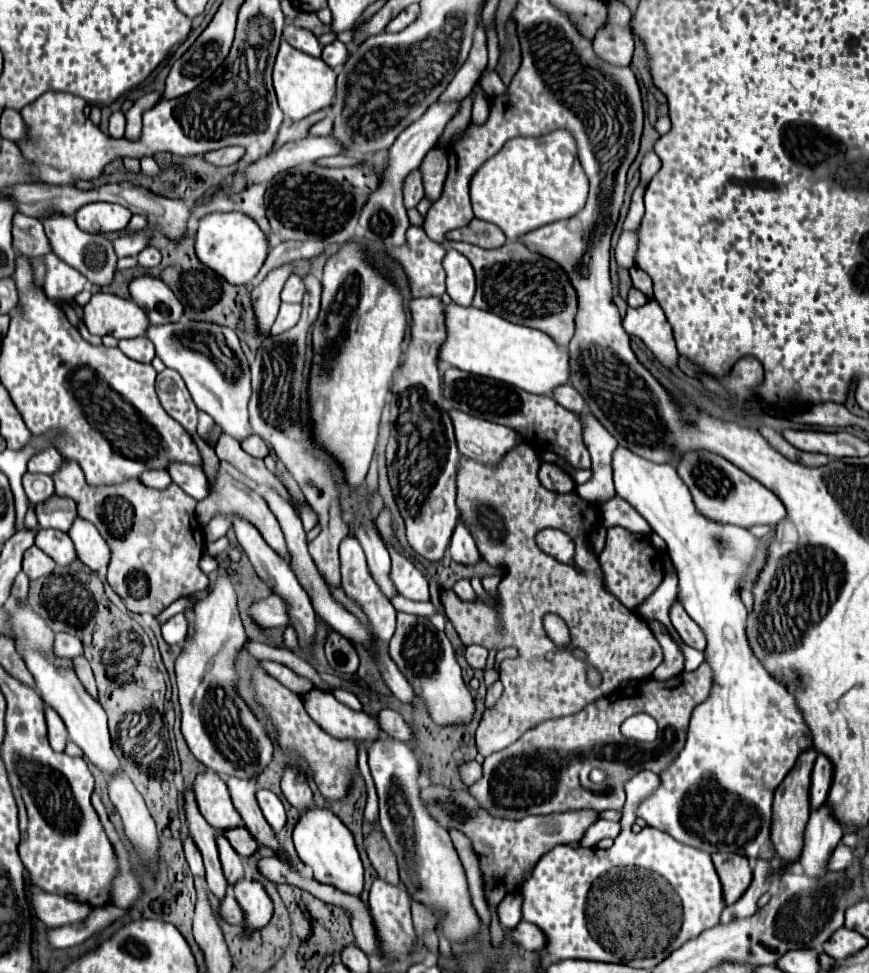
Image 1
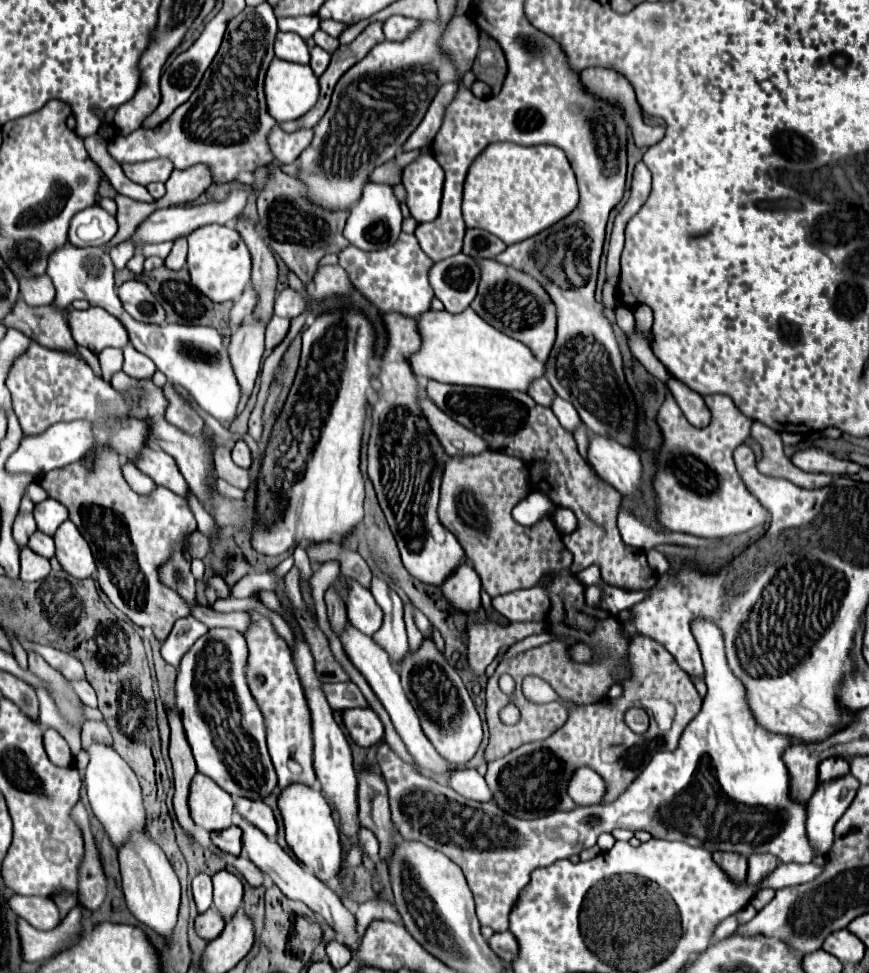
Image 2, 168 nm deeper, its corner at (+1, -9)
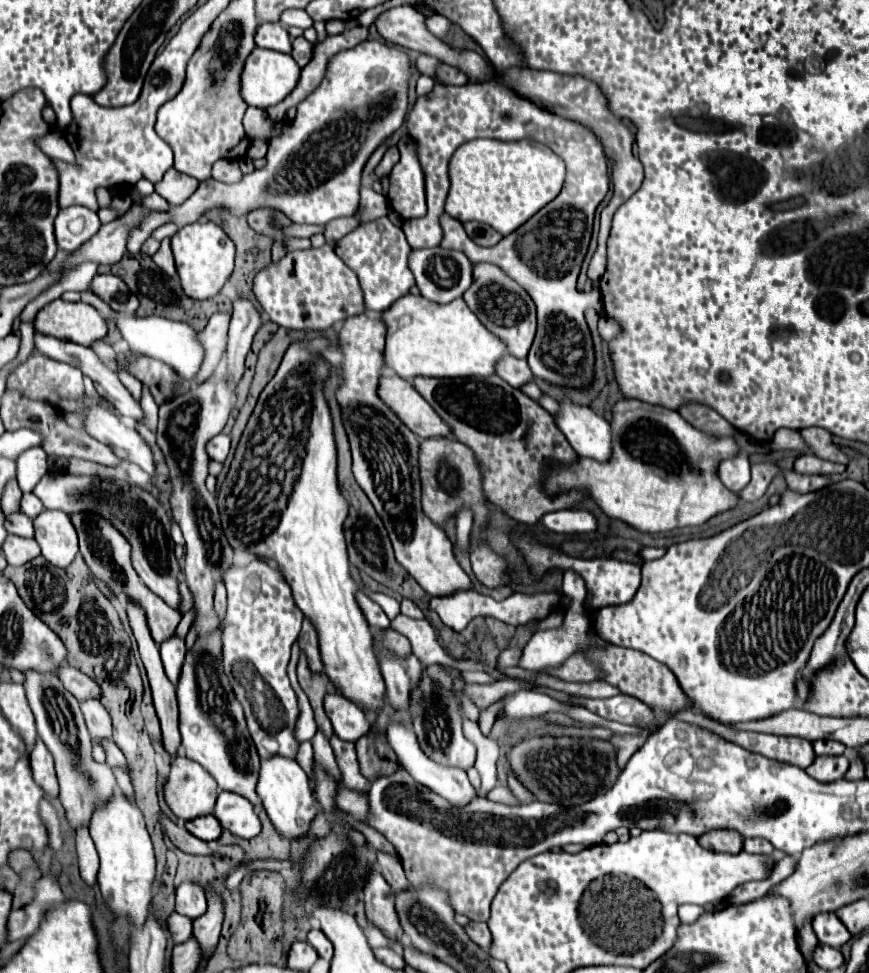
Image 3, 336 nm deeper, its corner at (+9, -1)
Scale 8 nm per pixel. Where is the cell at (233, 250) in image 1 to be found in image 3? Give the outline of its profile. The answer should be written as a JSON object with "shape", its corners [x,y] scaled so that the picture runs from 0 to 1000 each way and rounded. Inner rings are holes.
{"shape":[[[226,226],[205,236],[198,243],[198,259],[203,265],[203,275],[207,275],[209,296],[223,308],[246,306],[269,277],[269,251],[244,226]]]}

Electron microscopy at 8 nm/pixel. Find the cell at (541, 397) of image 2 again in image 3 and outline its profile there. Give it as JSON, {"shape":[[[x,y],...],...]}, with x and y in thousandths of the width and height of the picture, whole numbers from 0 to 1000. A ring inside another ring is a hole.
{"shape":[[[580,366],[580,370],[575,370],[575,374],[573,374],[571,384],[578,391],[582,391],[585,395],[589,395],[591,399],[598,399],[598,397],[603,397],[603,395],[614,391],[612,380],[608,378],[608,372],[605,370],[596,370],[591,366]]]}

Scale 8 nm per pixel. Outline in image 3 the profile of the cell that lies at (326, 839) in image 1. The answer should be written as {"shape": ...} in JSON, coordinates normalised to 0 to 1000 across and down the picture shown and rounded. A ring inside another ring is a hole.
{"shape":[[[325,777],[301,781],[299,802],[297,802],[295,814],[297,814],[297,818],[301,818],[304,832],[322,859],[327,859],[331,863],[341,863],[341,861],[348,861],[357,855],[359,843],[366,839],[366,830],[364,830],[361,814],[357,808],[357,800],[343,787],[343,783],[329,781]]]}

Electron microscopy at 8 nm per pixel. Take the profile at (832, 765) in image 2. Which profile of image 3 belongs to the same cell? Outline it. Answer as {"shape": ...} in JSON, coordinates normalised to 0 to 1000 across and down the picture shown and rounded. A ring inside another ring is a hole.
{"shape":[[[939,761],[937,763],[939,777],[967,777],[967,775],[971,775],[971,771],[974,771],[974,767],[967,763],[960,763],[960,761]]]}

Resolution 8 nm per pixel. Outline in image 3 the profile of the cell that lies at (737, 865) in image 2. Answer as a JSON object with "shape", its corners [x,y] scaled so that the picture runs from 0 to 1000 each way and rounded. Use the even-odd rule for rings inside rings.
{"shape":[[[824,853],[824,855],[815,855],[810,859],[803,861],[803,865],[822,876],[840,876],[840,878],[849,878],[854,874],[854,859],[849,855],[842,853]]]}

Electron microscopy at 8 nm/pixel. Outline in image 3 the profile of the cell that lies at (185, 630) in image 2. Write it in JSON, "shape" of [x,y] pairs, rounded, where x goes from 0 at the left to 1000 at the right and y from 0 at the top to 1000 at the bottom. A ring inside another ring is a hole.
{"shape":[[[205,652],[196,654],[193,658],[189,658],[189,662],[184,662],[184,672],[186,672],[189,689],[191,689],[191,693],[193,693],[198,703],[205,703],[212,670],[214,670],[214,662],[212,662],[212,658]]]}

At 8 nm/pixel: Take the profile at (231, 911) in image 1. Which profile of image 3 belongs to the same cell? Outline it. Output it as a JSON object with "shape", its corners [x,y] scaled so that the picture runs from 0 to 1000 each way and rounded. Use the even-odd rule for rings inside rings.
{"shape":[[[198,939],[193,943],[193,954],[196,954],[203,970],[209,970],[212,966],[216,966],[221,962],[221,950],[223,950],[223,946],[216,946],[216,941]]]}

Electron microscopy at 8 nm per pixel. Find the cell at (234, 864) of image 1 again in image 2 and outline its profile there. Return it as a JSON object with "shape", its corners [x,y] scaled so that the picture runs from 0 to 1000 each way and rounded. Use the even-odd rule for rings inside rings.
{"shape":[[[255,894],[244,900],[244,909],[246,909],[246,931],[253,937],[253,941],[262,948],[278,929],[281,917],[278,906],[269,898]]]}

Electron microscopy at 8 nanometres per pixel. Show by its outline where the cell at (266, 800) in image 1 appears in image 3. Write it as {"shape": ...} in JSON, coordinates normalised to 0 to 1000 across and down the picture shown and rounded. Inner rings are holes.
{"shape":[[[253,814],[246,839],[253,843],[258,853],[265,853],[276,861],[290,861],[299,857],[301,851],[290,824],[269,814]]]}

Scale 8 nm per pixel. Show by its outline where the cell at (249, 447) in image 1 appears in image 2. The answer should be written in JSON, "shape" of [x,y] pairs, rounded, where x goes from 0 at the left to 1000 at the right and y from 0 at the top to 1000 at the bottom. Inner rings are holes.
{"shape":[[[272,454],[267,458],[267,473],[276,479],[276,481],[288,481],[288,460],[283,458],[283,454]]]}

